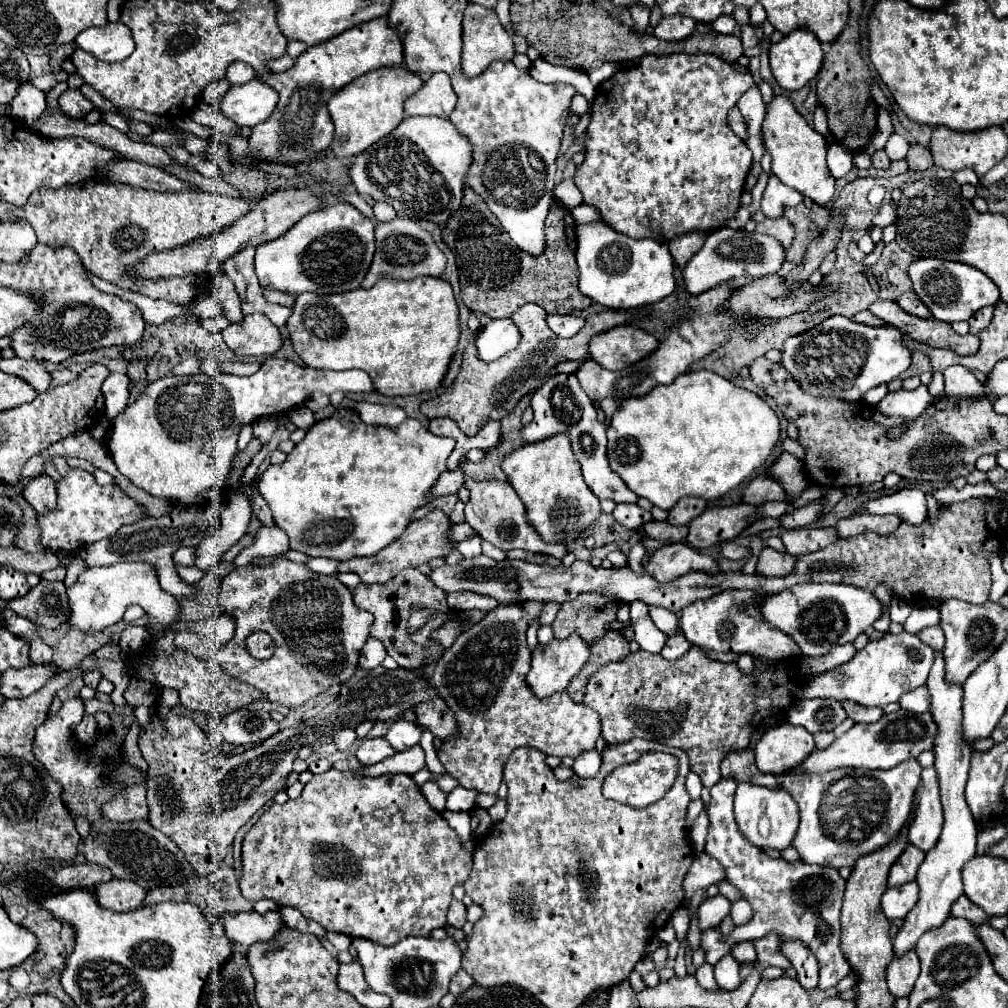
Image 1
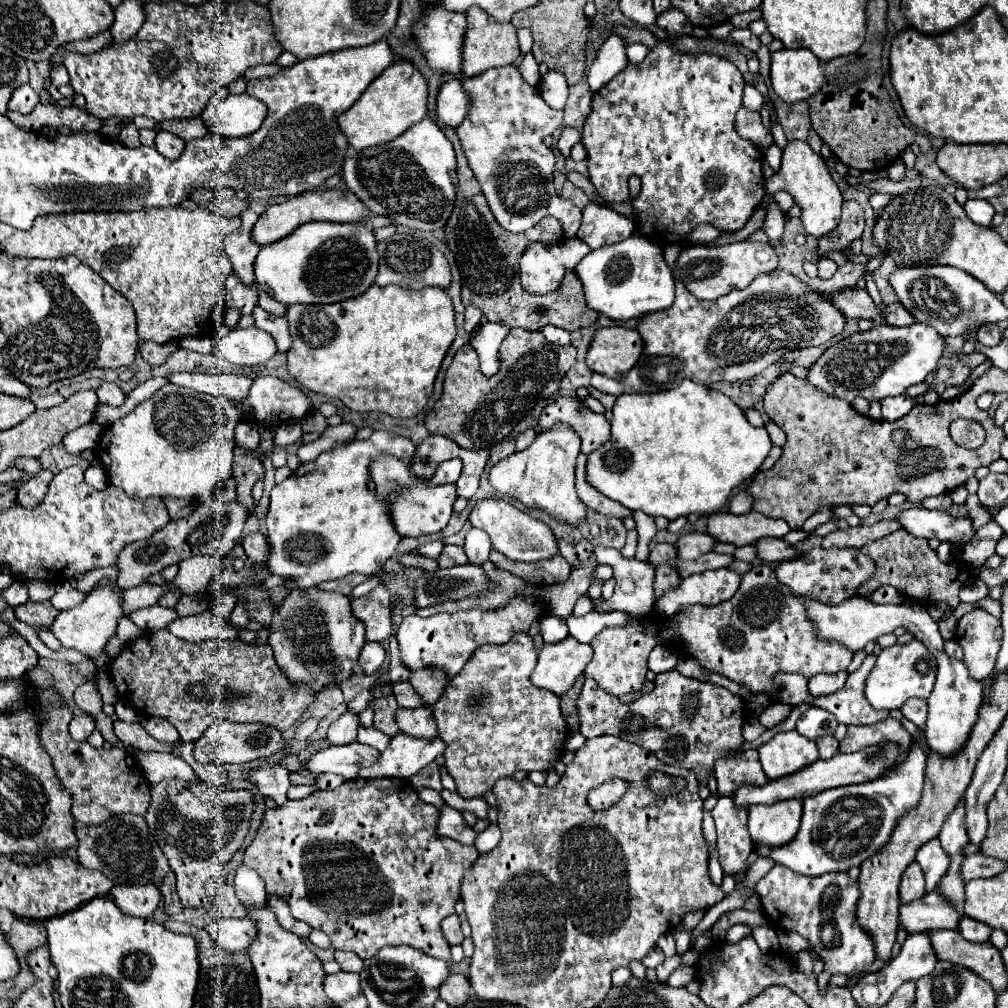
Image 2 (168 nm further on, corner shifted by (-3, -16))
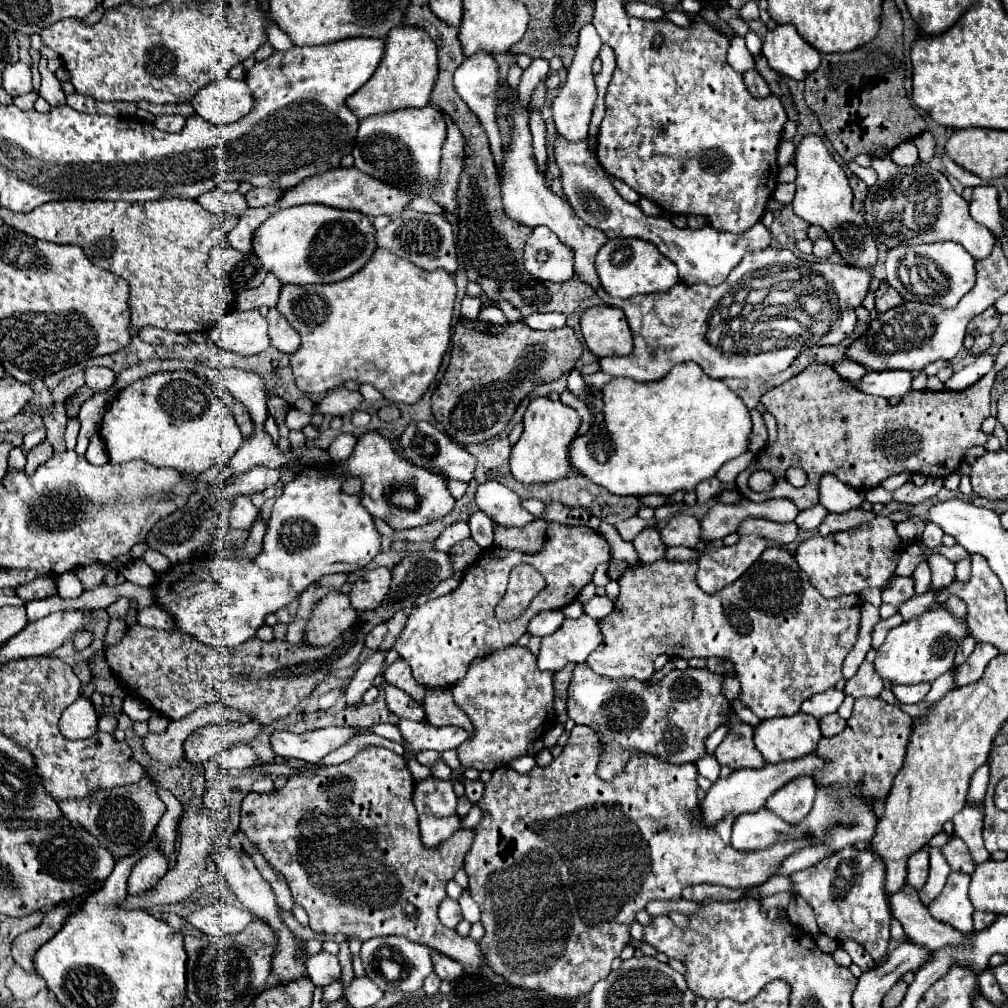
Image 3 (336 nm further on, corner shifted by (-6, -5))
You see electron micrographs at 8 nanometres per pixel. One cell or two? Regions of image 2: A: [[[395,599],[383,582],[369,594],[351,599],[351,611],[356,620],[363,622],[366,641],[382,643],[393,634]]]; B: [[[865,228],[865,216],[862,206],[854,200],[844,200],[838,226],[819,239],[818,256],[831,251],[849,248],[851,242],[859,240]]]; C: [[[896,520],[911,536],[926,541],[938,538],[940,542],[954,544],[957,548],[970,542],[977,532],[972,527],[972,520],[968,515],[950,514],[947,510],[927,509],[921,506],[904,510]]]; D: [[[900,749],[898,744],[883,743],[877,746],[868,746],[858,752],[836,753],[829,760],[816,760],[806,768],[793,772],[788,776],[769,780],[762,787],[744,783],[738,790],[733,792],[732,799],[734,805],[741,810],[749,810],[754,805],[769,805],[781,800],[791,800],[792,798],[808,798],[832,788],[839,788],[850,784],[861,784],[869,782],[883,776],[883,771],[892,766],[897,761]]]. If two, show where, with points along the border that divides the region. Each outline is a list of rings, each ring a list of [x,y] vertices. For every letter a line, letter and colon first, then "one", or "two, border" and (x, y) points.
A: one
B: one
C: one
D: one

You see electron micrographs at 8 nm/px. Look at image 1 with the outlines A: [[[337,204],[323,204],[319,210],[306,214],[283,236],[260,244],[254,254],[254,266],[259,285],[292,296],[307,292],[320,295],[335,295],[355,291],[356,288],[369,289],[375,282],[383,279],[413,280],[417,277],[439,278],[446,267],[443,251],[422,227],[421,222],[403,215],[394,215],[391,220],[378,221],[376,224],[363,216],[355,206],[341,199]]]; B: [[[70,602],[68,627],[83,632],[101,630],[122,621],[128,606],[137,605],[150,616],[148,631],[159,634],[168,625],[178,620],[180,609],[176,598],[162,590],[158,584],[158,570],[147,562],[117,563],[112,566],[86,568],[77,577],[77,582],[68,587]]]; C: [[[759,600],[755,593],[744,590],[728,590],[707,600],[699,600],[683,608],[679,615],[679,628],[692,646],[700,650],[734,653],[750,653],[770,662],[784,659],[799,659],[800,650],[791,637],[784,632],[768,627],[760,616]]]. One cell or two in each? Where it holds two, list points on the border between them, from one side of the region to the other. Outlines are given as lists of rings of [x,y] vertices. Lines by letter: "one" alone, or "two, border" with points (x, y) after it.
A: two, border (375, 224), (373, 228), (375, 250), (371, 263), (360, 283), (361, 286)
B: one
C: one

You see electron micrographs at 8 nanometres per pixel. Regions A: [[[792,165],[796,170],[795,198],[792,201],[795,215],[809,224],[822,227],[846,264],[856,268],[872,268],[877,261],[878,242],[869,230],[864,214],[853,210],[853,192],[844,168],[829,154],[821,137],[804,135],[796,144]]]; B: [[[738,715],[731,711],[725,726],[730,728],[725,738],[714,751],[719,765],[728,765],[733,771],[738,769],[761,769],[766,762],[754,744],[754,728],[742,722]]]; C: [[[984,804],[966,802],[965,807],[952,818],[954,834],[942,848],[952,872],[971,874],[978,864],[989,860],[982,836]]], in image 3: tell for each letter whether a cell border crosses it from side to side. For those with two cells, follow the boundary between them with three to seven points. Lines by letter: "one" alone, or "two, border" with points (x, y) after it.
A: one
B: one
C: two, border (953, 835), (958, 836), (967, 845), (969, 854), (977, 864)

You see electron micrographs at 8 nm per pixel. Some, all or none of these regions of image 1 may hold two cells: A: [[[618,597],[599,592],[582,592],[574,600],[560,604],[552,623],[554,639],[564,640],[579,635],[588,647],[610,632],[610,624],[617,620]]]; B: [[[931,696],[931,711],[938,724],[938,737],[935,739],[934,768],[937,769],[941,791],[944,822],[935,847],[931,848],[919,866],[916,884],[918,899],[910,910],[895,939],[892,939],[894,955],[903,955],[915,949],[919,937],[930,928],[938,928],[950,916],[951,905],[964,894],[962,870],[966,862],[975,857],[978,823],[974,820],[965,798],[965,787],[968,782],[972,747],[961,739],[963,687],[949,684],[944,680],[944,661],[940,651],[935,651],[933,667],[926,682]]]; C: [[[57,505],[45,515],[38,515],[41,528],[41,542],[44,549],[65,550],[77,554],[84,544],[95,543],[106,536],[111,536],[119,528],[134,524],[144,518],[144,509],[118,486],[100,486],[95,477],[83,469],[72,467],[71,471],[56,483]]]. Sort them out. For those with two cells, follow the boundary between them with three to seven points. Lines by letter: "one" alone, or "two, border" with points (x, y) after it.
A: one
B: one
C: one

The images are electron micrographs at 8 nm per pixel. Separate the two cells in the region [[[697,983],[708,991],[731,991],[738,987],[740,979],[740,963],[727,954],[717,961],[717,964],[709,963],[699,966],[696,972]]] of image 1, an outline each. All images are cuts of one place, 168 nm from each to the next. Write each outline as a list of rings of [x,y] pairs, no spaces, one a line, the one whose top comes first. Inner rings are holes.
[[[730,953],[725,955],[714,965],[714,977],[722,990],[735,990],[742,983],[740,963]]]
[[[706,963],[699,966],[696,972],[697,983],[708,991],[722,991],[714,977],[714,965]]]

